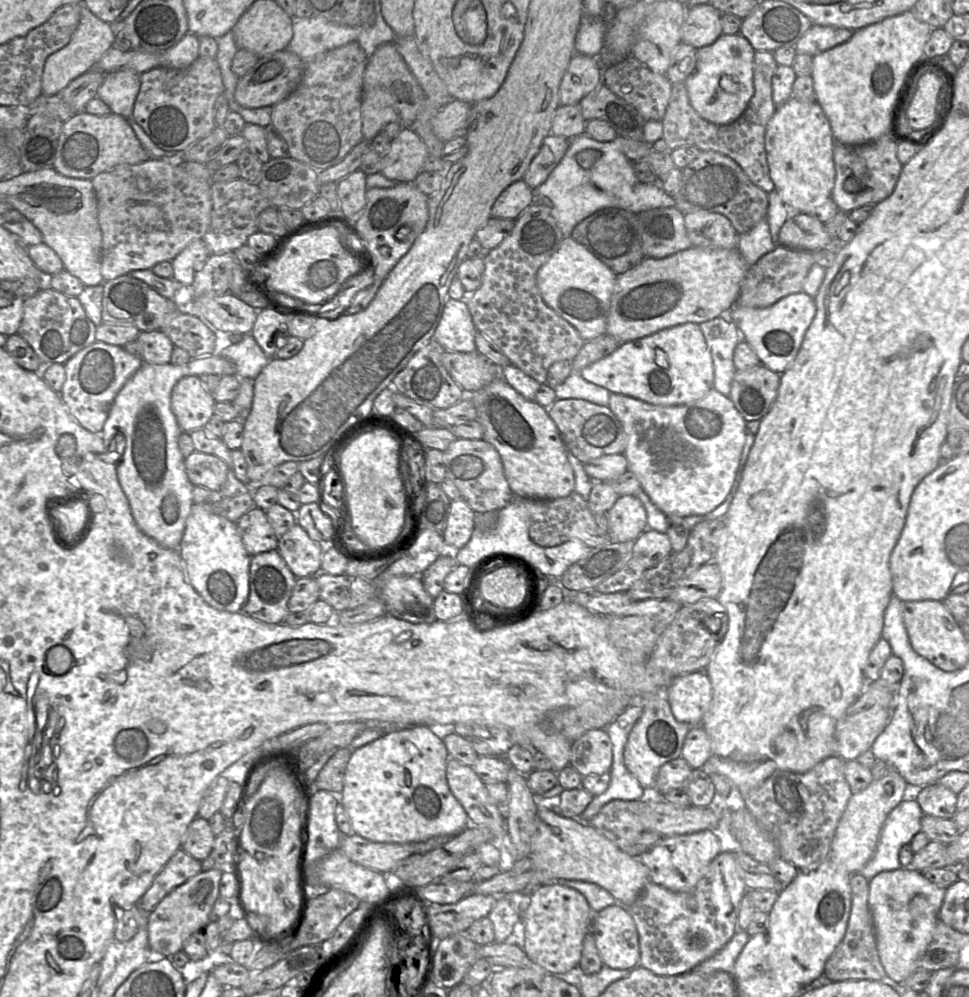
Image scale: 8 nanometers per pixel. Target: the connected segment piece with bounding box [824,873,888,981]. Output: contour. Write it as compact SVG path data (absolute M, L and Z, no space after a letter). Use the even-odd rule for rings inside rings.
M860 873L849 876L851 910L847 929L842 941L825 963L824 973L832 981L888 980L876 945L873 918L869 910L869 880Z

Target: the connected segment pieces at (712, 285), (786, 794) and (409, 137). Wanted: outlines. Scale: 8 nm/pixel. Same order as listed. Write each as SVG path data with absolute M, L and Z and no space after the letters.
M691 247L665 258L644 258L617 278L611 298L606 334L614 336L621 343L637 340L662 329L685 323L697 323L726 317L727 312L737 304L743 280L749 266L738 249L703 249Z
M833 755L804 773L776 771L750 790L739 790L747 810L776 840L779 857L793 864L799 871L814 870L829 858L835 829L852 795L844 776L844 763L841 757Z
M402 128L382 159L381 173L397 183L414 183L428 156L427 146L418 134L411 128Z

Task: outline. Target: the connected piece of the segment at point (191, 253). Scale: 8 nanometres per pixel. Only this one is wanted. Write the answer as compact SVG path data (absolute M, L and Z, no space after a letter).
M203 239L192 241L171 261L173 279L182 286L191 286L209 256L210 252Z

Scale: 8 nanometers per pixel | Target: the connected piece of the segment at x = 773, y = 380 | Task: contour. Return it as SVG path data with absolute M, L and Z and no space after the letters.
M762 364L736 370L728 397L745 421L761 420L774 403L780 375Z

